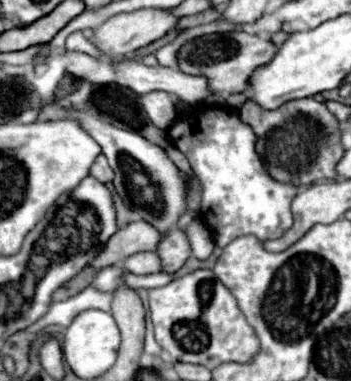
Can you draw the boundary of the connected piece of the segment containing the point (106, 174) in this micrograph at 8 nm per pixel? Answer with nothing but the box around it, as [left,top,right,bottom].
[91,154,113,184]

